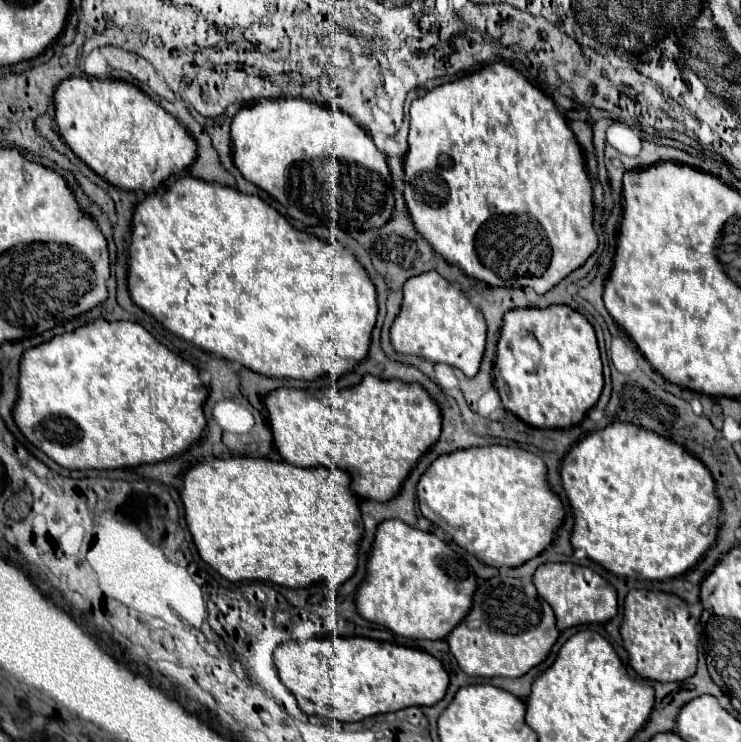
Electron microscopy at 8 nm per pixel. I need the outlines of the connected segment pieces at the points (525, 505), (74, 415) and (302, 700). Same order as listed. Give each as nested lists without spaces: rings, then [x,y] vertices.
[[[509,446],[469,448],[465,452],[439,456],[421,476],[417,484],[417,500],[419,510],[427,520],[443,528],[461,548],[465,548],[477,560],[495,568],[517,568],[527,560],[539,556],[549,544],[553,544],[565,520],[565,508],[547,482],[545,462],[527,450]]]
[[[103,318],[77,328],[75,332],[69,334],[61,334],[55,336],[53,340],[29,348],[23,354],[21,360],[21,374],[19,374],[19,400],[15,406],[15,422],[19,426],[19,430],[25,434],[25,438],[37,446],[39,450],[43,450],[51,460],[55,460],[59,466],[63,468],[71,468],[71,470],[115,470],[115,468],[131,468],[131,466],[141,466],[141,464],[155,464],[167,458],[173,458],[177,454],[183,454],[191,448],[191,444],[195,444],[205,430],[205,414],[203,414],[203,404],[209,396],[207,386],[201,382],[199,378],[199,370],[189,364],[187,360],[183,360],[181,356],[173,354],[169,348],[165,348],[161,342],[157,342],[141,324],[137,322],[107,322]]]
[[[313,638],[283,644],[275,652],[281,682],[293,692],[305,714],[359,722],[367,716],[397,712],[409,706],[437,704],[449,686],[443,664],[431,654],[391,642],[351,638]]]

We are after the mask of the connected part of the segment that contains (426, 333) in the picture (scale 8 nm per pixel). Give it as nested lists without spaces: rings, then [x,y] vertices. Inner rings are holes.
[[[433,270],[407,280],[403,294],[401,312],[391,328],[391,342],[395,350],[401,354],[415,354],[431,362],[449,364],[463,370],[465,376],[473,378],[479,372],[485,354],[487,324],[483,314],[461,290],[453,288]]]

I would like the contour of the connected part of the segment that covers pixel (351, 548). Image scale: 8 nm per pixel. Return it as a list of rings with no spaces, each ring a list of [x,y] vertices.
[[[231,456],[231,458],[215,458],[215,462],[201,462],[193,466],[183,480],[181,500],[185,504],[185,520],[189,526],[189,532],[193,536],[193,542],[201,554],[201,558],[215,568],[223,578],[231,582],[239,580],[265,580],[287,588],[305,588],[313,582],[327,582],[331,586],[343,586],[357,570],[357,552],[359,542],[363,538],[363,520],[359,512],[359,500],[355,492],[351,490],[351,476],[339,468],[333,468],[333,486],[327,484],[327,472],[329,468],[317,466],[317,468],[299,468],[289,462],[277,462],[267,458],[245,458],[245,456]]]

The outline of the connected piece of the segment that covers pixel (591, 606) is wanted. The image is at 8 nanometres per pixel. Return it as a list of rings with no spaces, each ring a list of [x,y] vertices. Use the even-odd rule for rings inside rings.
[[[547,562],[535,572],[535,588],[555,610],[559,630],[567,630],[579,624],[605,624],[615,618],[619,610],[615,588],[587,566]]]

